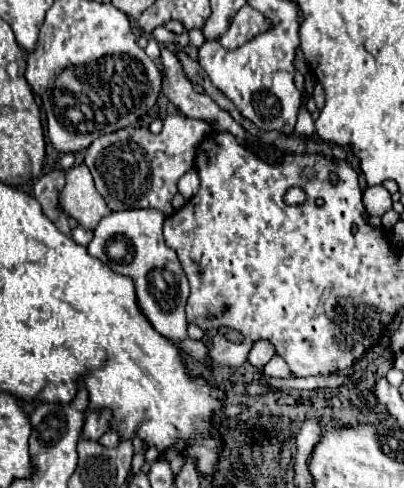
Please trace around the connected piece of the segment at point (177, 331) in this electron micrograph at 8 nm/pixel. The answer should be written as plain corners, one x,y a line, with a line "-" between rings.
124,210
112,212
94,230
94,238
88,244
88,252
108,264
114,272
130,276
136,284
136,294
144,316
162,336
174,340
186,354
196,360
208,356
208,348
202,341
190,340
186,334
184,306
188,300
188,278
180,266
180,260
172,248
166,246
162,236
164,214
156,210

